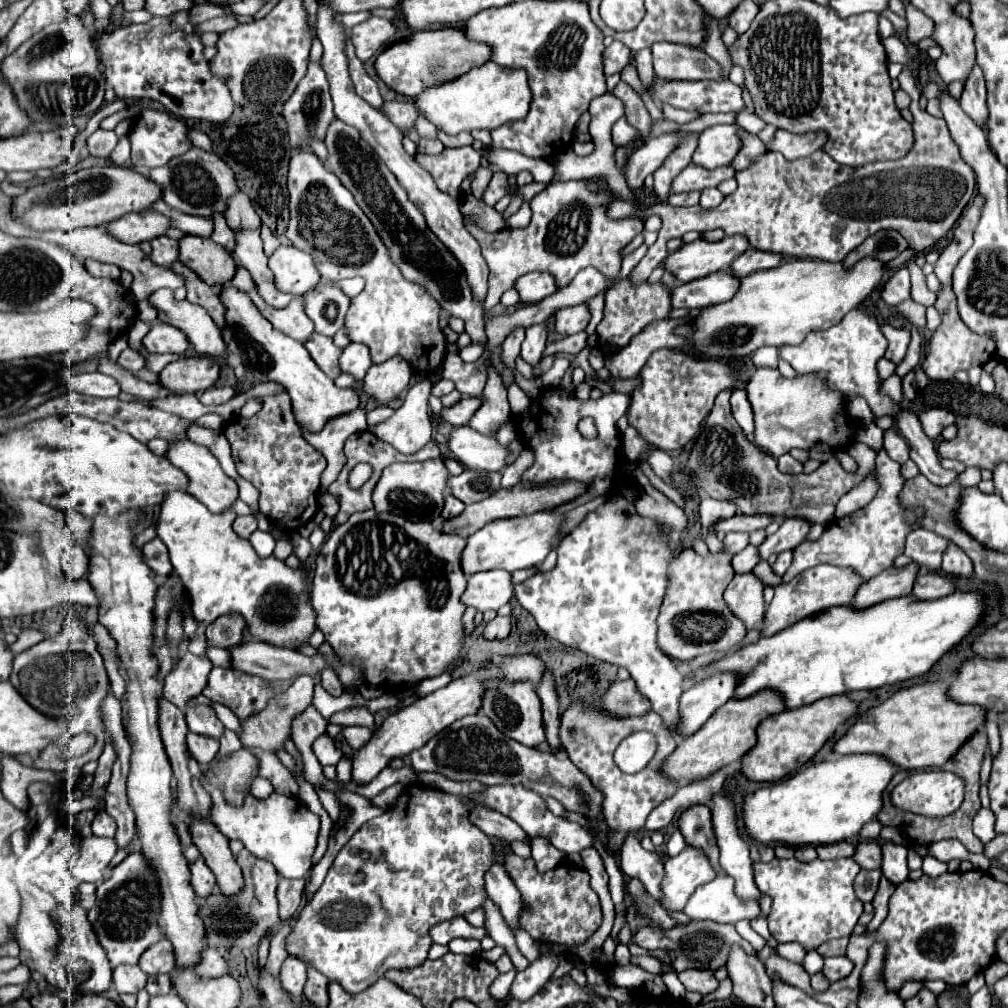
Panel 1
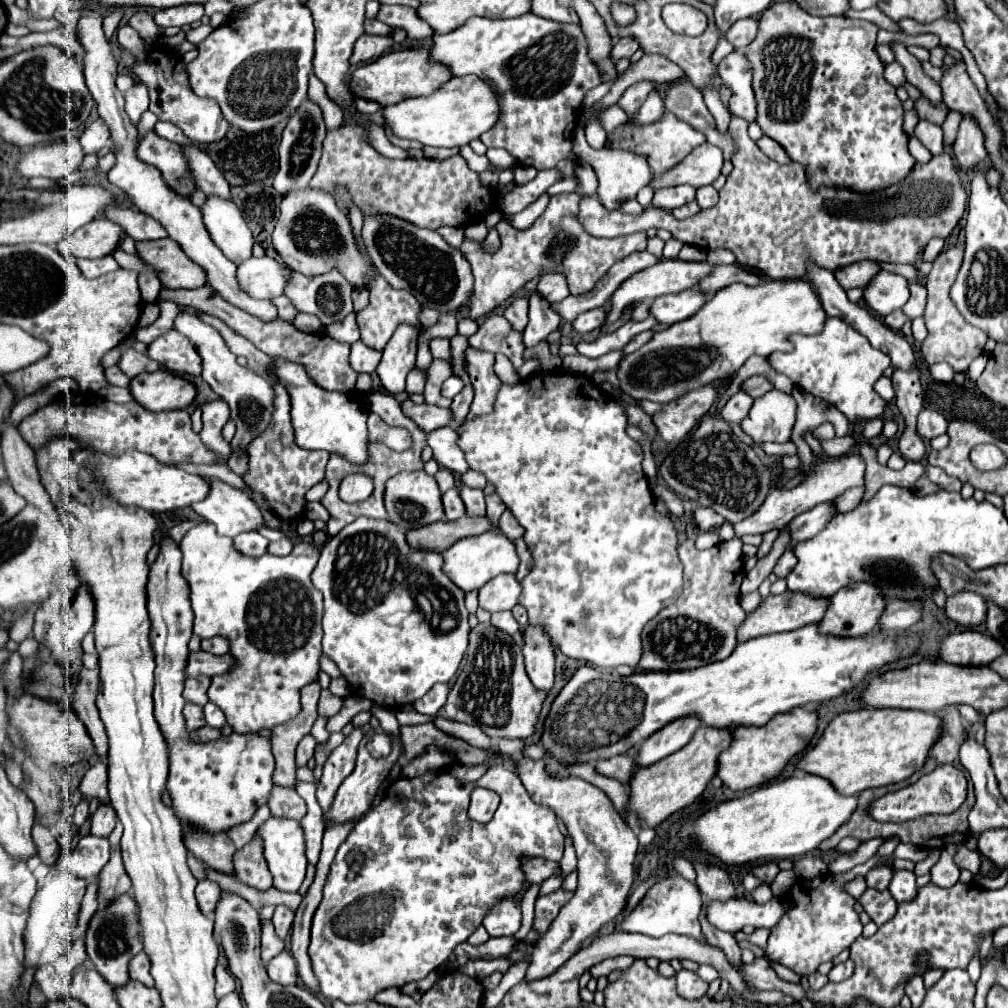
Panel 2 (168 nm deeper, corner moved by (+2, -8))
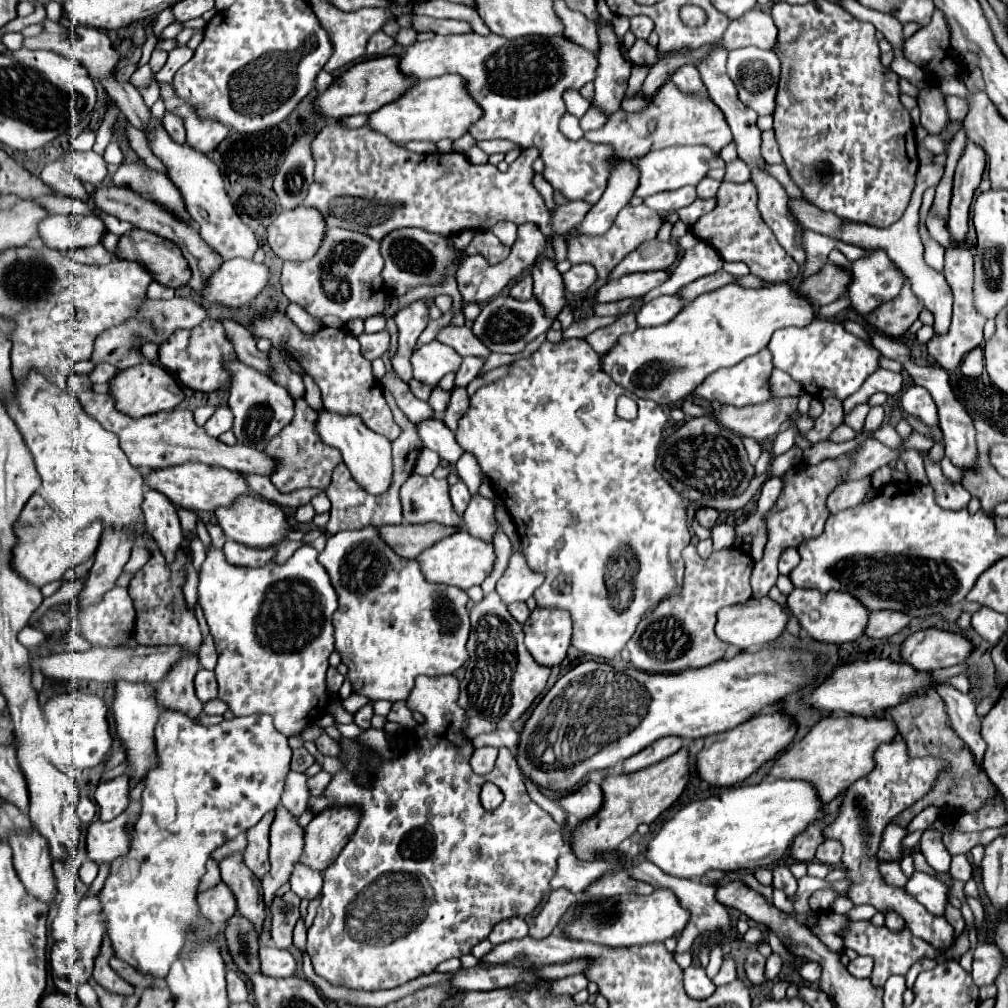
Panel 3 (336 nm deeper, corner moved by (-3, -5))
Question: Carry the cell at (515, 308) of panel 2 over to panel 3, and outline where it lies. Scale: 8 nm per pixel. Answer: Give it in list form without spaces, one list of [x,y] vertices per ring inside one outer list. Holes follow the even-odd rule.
[[[525,275],[521,277],[513,287],[511,287],[511,295],[515,299],[521,299],[521,301],[527,301],[533,297],[533,279],[531,275]]]

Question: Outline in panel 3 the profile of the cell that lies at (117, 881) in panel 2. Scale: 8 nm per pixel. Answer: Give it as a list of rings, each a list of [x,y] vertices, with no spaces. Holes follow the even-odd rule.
[[[99,895],[93,897],[83,897],[79,911],[77,911],[77,929],[63,941],[57,941],[51,949],[51,977],[53,983],[57,985],[57,989],[65,991],[65,993],[77,993],[77,987],[87,983],[91,973],[93,973],[93,965],[97,959],[97,953],[101,949],[101,941],[103,941],[103,923],[101,923],[101,915],[99,915],[101,903],[99,903]]]

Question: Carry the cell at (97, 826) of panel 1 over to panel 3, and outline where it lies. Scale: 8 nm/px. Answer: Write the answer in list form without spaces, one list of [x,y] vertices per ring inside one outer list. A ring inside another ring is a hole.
[[[123,773],[115,779],[99,783],[95,791],[95,801],[99,805],[99,819],[111,821],[121,815],[129,805],[129,775]]]

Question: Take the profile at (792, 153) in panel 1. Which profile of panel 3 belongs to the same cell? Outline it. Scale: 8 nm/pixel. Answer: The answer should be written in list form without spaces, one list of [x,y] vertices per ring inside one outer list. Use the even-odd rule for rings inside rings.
[[[773,129],[763,131],[763,143],[761,143],[761,155],[767,163],[781,163],[781,153],[779,153],[779,145],[775,141],[775,133]]]

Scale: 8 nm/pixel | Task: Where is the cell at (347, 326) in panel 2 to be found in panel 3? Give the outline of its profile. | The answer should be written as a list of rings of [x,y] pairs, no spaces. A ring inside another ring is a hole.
[[[381,315],[369,317],[364,321],[365,333],[376,333],[386,328],[386,319]]]

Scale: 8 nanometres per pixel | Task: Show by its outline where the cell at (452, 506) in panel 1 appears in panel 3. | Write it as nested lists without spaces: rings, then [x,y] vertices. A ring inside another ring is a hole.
[[[459,481],[459,483],[455,483],[455,485],[451,487],[451,501],[453,501],[455,511],[457,511],[459,515],[463,515],[465,509],[467,509],[467,505],[469,505],[469,501],[471,501],[471,495],[469,495],[467,485],[465,485],[463,481]]]

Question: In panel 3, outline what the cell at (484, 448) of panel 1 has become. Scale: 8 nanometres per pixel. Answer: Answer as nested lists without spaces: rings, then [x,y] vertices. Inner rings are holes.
[[[431,417],[417,423],[417,435],[421,437],[423,447],[435,451],[441,459],[455,465],[457,459],[463,455],[461,445],[455,441],[453,431],[449,431],[439,419]]]

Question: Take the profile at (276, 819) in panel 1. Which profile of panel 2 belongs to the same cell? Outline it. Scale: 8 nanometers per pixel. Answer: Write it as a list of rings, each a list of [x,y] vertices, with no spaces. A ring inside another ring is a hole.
[[[270,818],[266,824],[262,824],[256,832],[258,838],[264,842],[264,858],[268,862],[268,868],[274,876],[274,888],[284,892],[298,892],[298,888],[304,882],[306,876],[306,838],[304,830],[300,828],[300,822],[296,820],[284,820],[284,818]]]

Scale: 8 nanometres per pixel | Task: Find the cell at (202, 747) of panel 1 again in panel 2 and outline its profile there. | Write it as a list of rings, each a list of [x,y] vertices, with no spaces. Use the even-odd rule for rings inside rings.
[[[204,726],[204,728],[196,730],[196,732],[190,732],[188,734],[188,740],[192,740],[192,742],[212,742],[212,740],[218,740],[220,736],[222,736],[220,730],[210,728],[210,726]]]

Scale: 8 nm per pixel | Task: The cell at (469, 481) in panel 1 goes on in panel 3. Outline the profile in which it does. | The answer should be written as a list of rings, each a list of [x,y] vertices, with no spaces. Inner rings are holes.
[[[483,495],[473,497],[463,515],[463,527],[473,537],[481,537],[483,541],[493,543],[493,535],[499,527],[493,517],[493,503]]]

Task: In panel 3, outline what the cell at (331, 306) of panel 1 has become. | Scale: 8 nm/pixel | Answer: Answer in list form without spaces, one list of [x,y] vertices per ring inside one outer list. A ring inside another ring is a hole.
[[[327,229],[321,249],[309,261],[285,261],[281,271],[283,293],[291,303],[301,305],[313,317],[335,315],[341,321],[367,319],[379,315],[391,297],[381,277],[383,257],[379,241],[365,233],[347,229]]]

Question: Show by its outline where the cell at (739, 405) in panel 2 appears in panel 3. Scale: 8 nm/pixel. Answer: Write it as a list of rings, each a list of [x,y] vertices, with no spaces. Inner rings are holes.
[[[763,349],[761,353],[755,353],[755,355],[747,357],[747,359],[743,359],[735,367],[711,373],[709,377],[705,377],[705,381],[701,385],[697,385],[697,391],[693,391],[691,397],[693,399],[705,399],[709,403],[711,401],[731,403],[731,405],[737,405],[737,407],[765,403],[765,401],[771,399],[771,393],[769,393],[771,369],[773,369],[773,365],[771,365],[771,353],[767,349]]]

